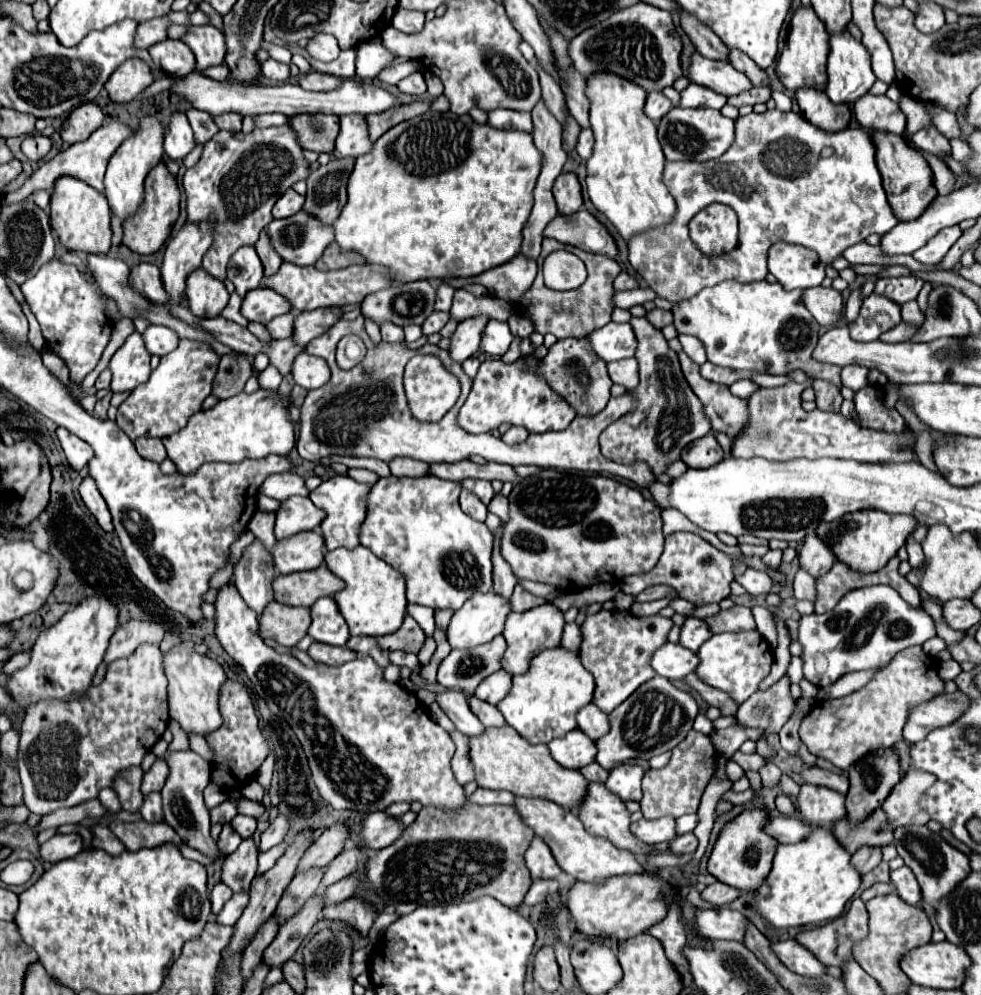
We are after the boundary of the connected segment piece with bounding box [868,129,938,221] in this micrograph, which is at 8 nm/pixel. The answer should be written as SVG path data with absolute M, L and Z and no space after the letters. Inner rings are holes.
M870 131L874 147L876 147L876 165L882 175L882 183L888 195L888 203L892 205L896 217L900 221L916 219L922 215L926 205L932 203L932 199L938 195L936 187L932 183L932 169L928 161L922 157L920 151L912 149L904 137L900 135L886 135L886 131Z

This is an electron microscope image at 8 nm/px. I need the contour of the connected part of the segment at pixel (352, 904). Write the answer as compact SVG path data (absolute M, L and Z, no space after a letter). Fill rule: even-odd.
M346 899L344 903L338 903L334 907L324 907L324 919L330 921L342 921L348 923L352 929L356 929L362 937L368 935L372 923L374 923L374 907L360 901L360 899Z

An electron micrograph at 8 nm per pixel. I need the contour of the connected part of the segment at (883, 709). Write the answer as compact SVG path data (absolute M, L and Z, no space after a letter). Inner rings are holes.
M908 647L894 655L890 665L874 675L874 679L862 689L832 701L822 701L802 719L800 739L808 751L822 757L842 771L848 771L858 759L878 749L890 749L902 739L902 727L910 707L924 703L944 693L944 683L938 677L938 661L926 657L922 647Z

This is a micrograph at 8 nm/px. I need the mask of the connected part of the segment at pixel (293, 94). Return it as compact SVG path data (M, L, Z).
M194 71L186 75L184 79L178 79L178 83L172 87L174 93L186 97L192 101L196 109L208 111L210 115L220 115L228 111L236 111L242 115L260 115L260 113L284 113L288 117L302 115L302 113L330 113L330 115L346 115L346 113L358 113L358 115L372 115L372 113L382 113L388 111L390 107L402 105L398 97L394 97L390 91L374 84L360 83L356 79L344 79L342 85L336 91L326 91L326 93L312 93L304 91L298 85L284 83L276 87L252 87L252 85L232 85L232 83L220 83L210 77L204 77L202 73Z

